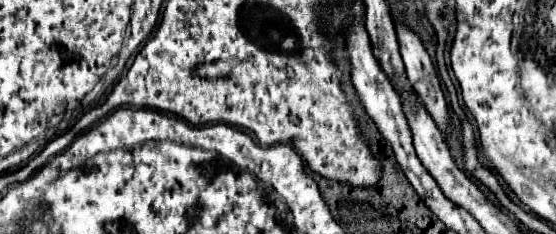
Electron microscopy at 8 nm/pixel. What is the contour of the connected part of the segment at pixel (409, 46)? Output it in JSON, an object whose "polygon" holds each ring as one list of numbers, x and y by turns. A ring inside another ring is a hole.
{"polygon":[[395,22,395,28,397,28,399,46,401,46,401,56,405,62,405,72,411,86,421,96,425,108,433,116,439,130,447,130,447,102,423,42,409,26]]}

